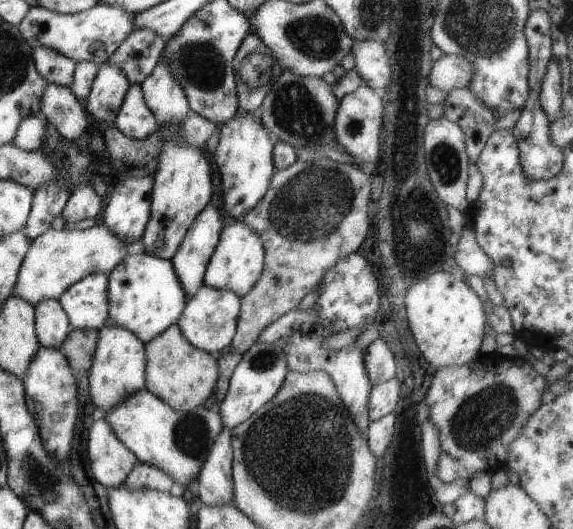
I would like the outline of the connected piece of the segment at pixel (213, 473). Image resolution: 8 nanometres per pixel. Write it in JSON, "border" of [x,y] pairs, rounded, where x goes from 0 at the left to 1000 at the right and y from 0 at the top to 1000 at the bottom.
{"border":[[[387,807],[365,845],[347,898],[342,938],[358,955],[403,953],[405,813]]]}

